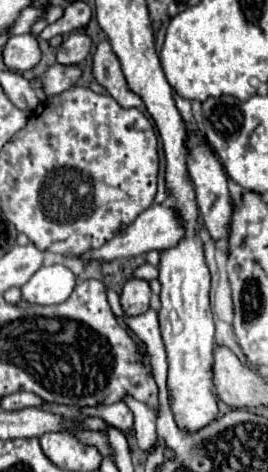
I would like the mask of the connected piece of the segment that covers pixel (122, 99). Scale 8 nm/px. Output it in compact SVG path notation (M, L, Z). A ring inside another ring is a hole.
M107 40L99 42L93 54L93 76L123 108L141 108L143 100L129 90L119 58Z

